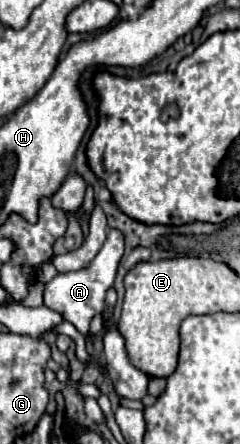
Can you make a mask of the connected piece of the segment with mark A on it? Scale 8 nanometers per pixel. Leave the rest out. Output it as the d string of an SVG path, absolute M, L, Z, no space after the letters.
M109 228L105 244L89 268L77 270L77 272L67 272L67 274L57 274L53 280L49 280L45 284L45 294L43 294L45 306L59 312L83 336L89 336L89 322L93 316L101 314L105 308L105 292L107 292L107 288L113 286L121 256L123 256L123 234L119 230Z

